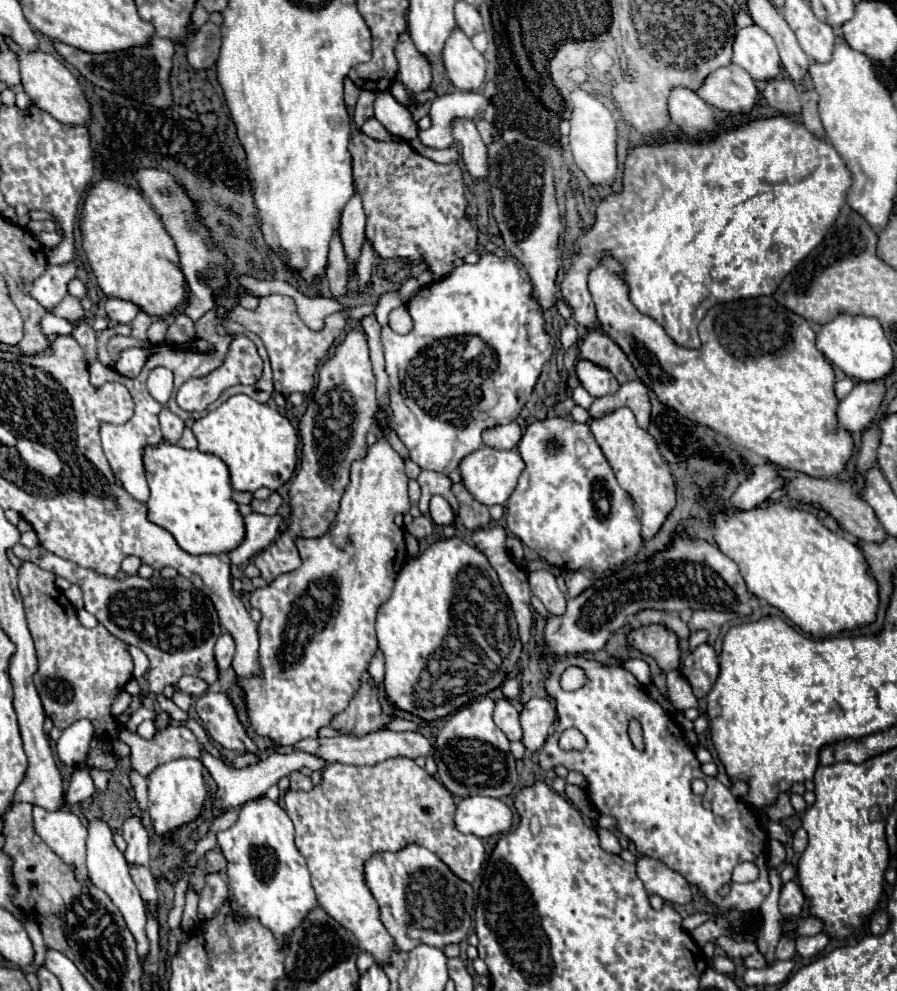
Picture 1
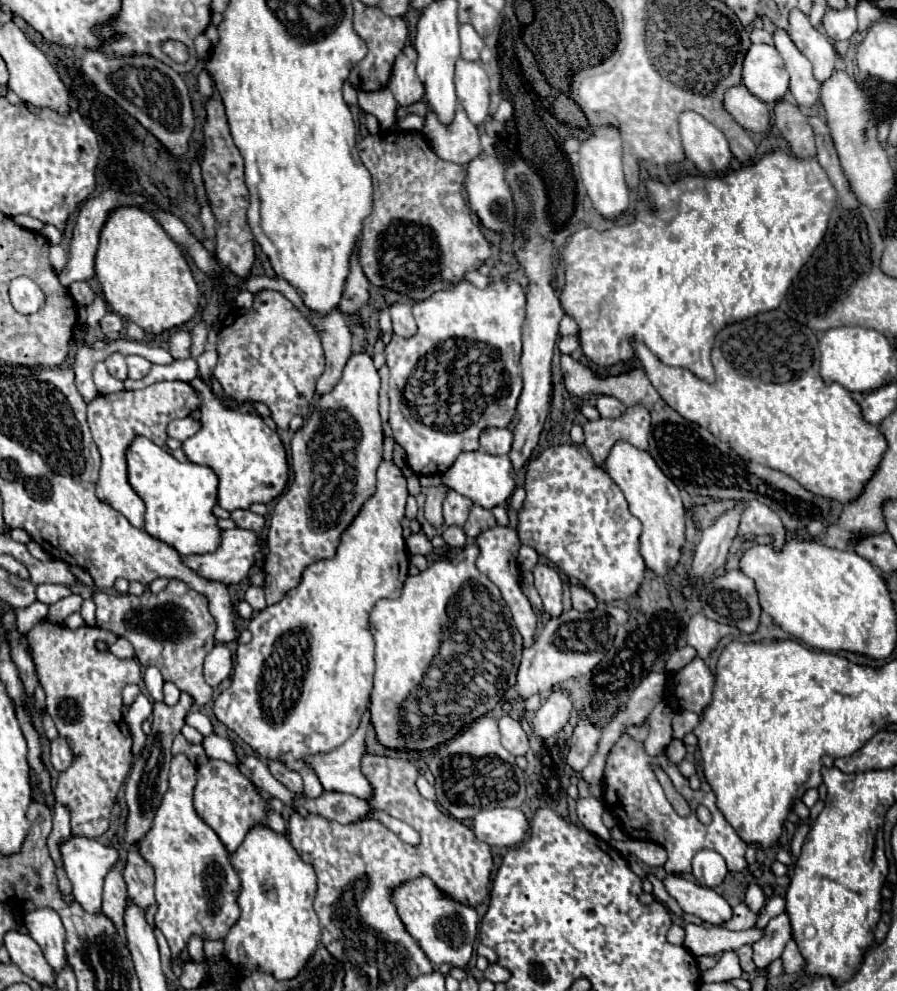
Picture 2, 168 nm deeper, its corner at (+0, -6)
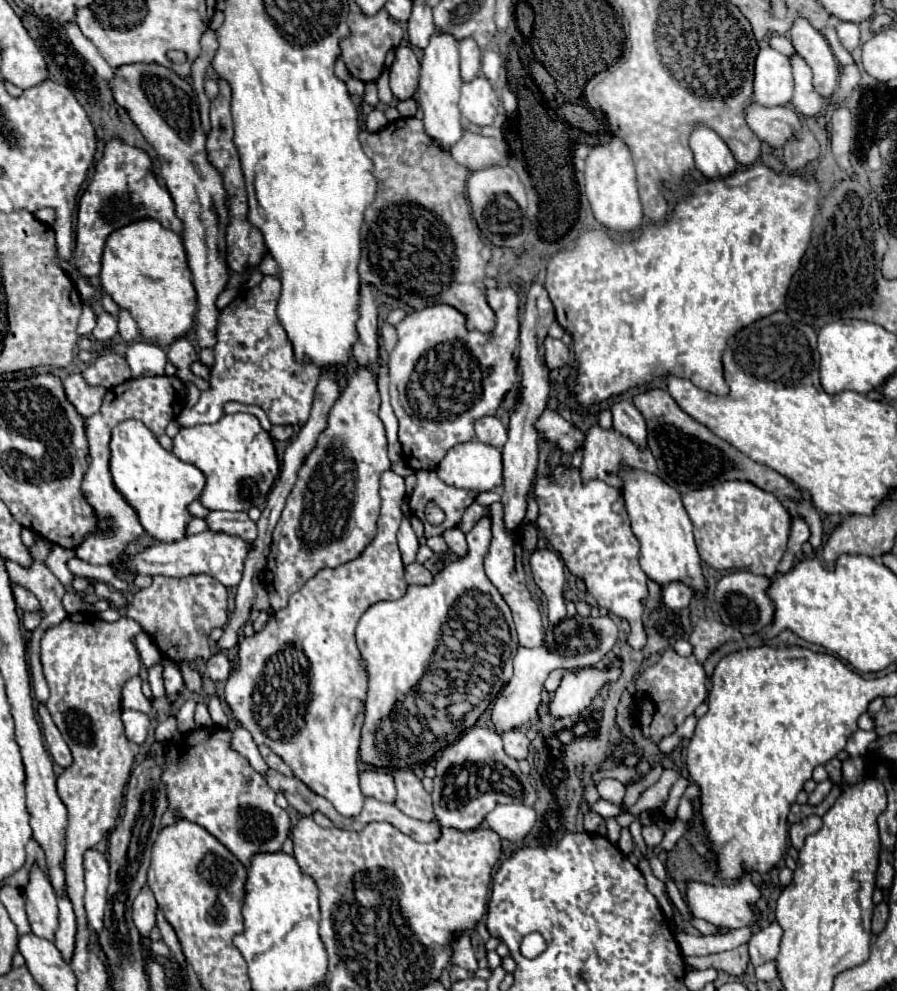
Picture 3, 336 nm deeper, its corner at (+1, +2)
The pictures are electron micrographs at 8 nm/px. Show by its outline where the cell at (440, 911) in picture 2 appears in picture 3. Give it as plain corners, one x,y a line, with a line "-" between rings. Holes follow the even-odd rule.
470,932
456,934
450,942
450,948
452,948
452,958
450,958
452,964
458,964
460,968
466,968
468,972
474,972
478,968
474,958
474,948
470,942

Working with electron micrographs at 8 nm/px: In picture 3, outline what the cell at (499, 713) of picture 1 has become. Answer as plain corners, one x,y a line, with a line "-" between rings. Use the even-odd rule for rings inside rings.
514,728
514,730
508,730
502,734
502,740
504,740
504,750
508,756
516,758
516,760
522,760
528,756
528,748
530,748
530,740
528,736
520,730
520,728

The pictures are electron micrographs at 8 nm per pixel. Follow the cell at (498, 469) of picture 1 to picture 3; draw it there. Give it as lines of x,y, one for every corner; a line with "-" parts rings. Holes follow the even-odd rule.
470,440
450,448
444,460
438,464
436,472
438,472
438,478
442,478
442,482
446,482
448,486
466,488
474,492
488,492
502,486
502,456
498,448
478,440

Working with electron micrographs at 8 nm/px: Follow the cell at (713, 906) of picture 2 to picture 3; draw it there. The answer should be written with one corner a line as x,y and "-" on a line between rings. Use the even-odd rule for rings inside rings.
750,872
742,874
740,884
736,886
716,886
716,884
704,884
704,882
688,882
686,884
686,900
696,918
702,918
714,926
726,926
726,928
742,928
750,922
758,920
758,914
752,912
750,904
760,898
760,890
754,886

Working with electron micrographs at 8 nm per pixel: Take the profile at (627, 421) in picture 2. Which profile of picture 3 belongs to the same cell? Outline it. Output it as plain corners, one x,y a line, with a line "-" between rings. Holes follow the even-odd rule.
590,426
590,430
586,432
586,440
584,440
584,460
582,460
582,478
590,480
590,478
602,478
604,482
610,482
610,486
614,488
622,488
622,482
618,478
618,466
620,462
626,462
628,466
638,466
642,470
650,470
656,472
656,460
652,456
652,452
644,446
634,444
630,438
622,436
618,430
610,428
602,428
602,426

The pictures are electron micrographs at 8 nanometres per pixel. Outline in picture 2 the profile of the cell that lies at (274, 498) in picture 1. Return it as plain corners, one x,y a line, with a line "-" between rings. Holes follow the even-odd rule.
235,510
235,512
231,512
231,520
235,522
237,528
253,530
253,532
261,532
265,526
265,518
253,514
251,510

